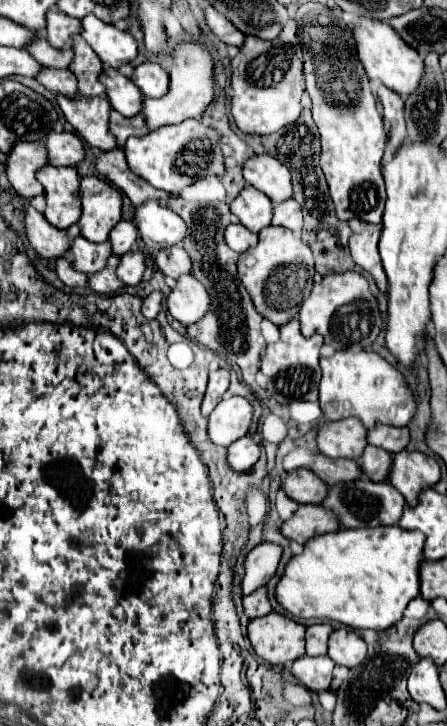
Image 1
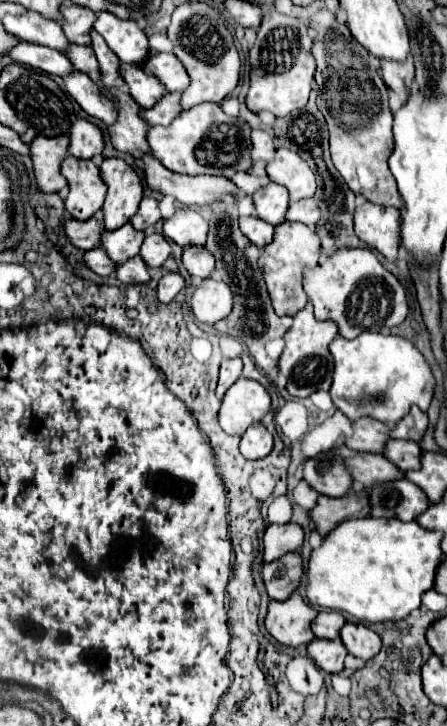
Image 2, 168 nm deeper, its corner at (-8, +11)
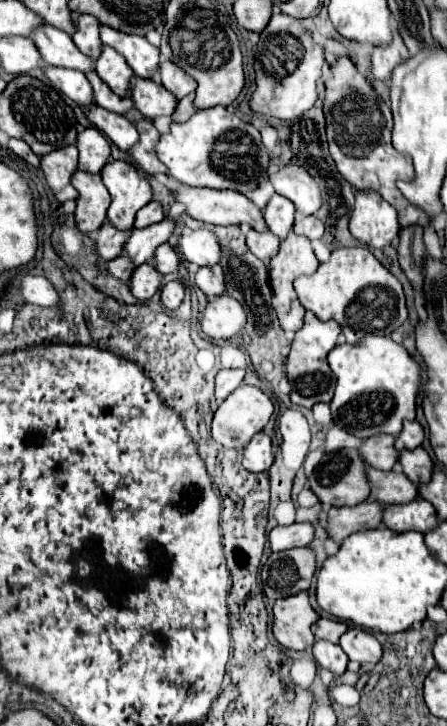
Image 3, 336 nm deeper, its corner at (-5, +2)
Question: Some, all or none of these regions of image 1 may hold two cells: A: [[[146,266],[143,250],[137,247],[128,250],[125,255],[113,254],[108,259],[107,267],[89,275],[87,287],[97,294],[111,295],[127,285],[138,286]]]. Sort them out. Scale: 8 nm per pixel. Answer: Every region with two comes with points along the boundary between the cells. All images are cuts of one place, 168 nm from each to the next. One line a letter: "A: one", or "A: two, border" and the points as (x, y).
A: two, border (121, 256), (115, 274), (126, 285)

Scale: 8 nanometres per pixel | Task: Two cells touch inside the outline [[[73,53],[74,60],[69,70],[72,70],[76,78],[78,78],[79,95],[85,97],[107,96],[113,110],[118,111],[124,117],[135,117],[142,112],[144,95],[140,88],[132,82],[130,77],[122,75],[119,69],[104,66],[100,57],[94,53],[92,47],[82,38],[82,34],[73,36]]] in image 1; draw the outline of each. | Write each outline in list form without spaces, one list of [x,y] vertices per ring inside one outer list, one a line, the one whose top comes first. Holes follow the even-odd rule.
[[[82,34],[73,36],[74,60],[69,70],[78,78],[79,95],[85,97],[107,96],[106,86],[99,80],[104,64],[94,53],[92,47],[82,38]]]
[[[104,66],[99,80],[106,86],[113,110],[128,118],[142,112],[144,95],[130,77],[122,75],[119,69]]]

